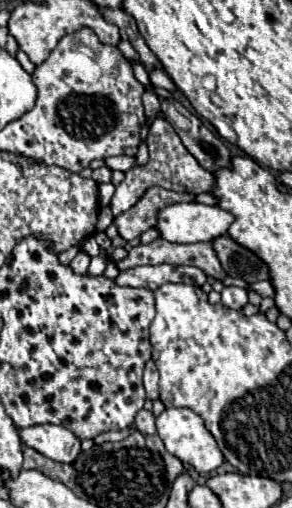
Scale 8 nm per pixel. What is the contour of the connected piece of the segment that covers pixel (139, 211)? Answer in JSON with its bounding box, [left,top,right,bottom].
[113,188,195,242]

